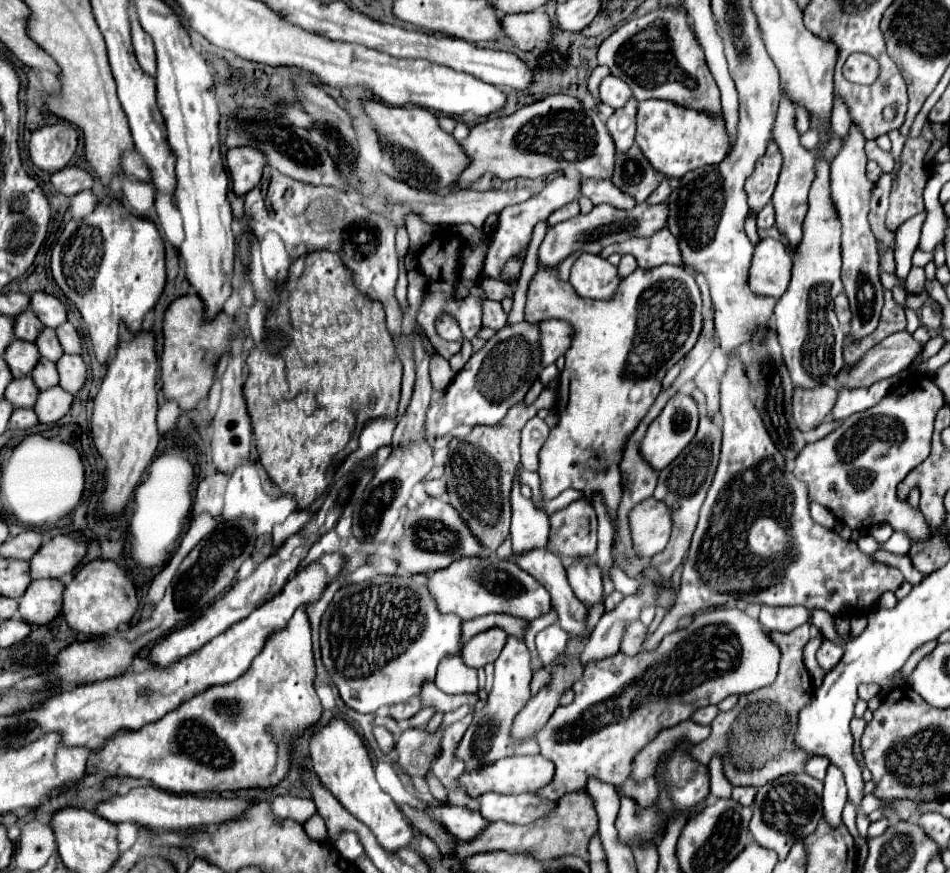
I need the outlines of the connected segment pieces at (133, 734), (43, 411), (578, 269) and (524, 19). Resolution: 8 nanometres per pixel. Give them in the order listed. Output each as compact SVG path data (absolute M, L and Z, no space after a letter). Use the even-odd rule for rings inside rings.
M300 607L288 627L276 631L268 639L262 653L240 679L198 693L176 711L170 711L156 723L148 723L138 731L116 731L104 739L98 749L90 751L84 777L136 777L152 781L160 789L172 793L222 793L250 787L274 787L288 773L280 769L282 765L278 763L278 757L288 763L292 739L320 719L322 705L314 691L314 679L316 669L310 643L310 623L306 611ZM272 733L278 733L278 739L274 739Z
M52 387L52 389L40 391L36 407L34 407L40 423L56 423L58 419L62 419L70 411L72 399L74 397L68 391L64 391L62 387Z
M584 253L574 261L568 281L584 299L610 299L620 283L616 267L592 253Z
M544 11L504 15L500 23L504 37L510 39L520 51L530 51L538 43L548 43L552 39L552 23Z

